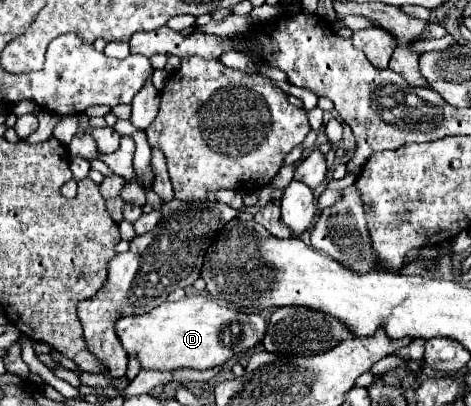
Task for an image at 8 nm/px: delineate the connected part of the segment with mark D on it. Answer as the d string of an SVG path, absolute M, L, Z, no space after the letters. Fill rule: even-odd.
M191 295L175 303L165 301L149 313L121 317L115 323L123 349L135 355L143 369L155 371L219 367L235 355L259 345L265 337L265 327L261 315L219 305L219 301L209 295Z

